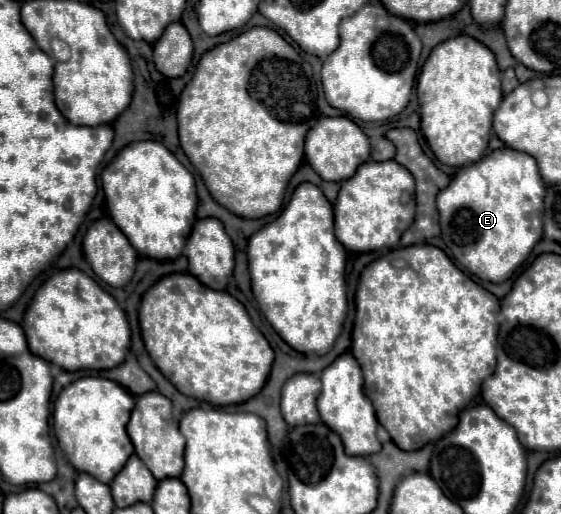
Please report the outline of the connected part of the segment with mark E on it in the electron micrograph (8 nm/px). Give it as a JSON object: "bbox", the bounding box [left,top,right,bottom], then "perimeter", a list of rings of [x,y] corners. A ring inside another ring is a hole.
{"bbox":[437,148,545,284],"perimeter":[[[513,148],[493,150],[491,154],[483,156],[477,164],[461,168],[453,176],[451,184],[437,196],[441,238],[445,246],[451,250],[453,258],[471,274],[475,274],[481,280],[501,284],[525,262],[533,246],[543,236],[543,198],[545,182],[539,176],[537,162],[533,156],[517,152]]]}

